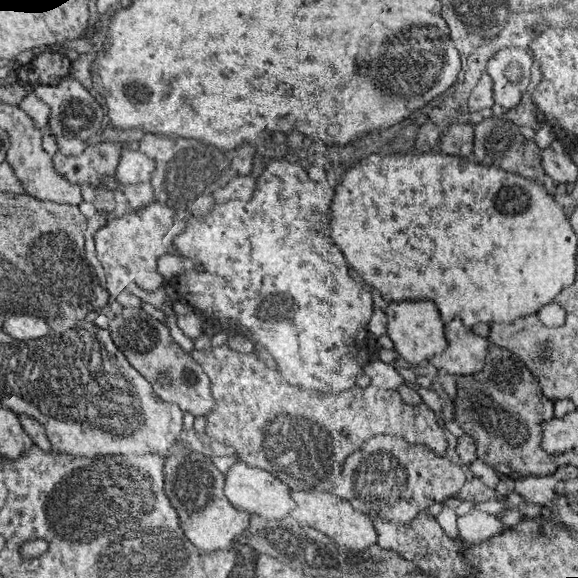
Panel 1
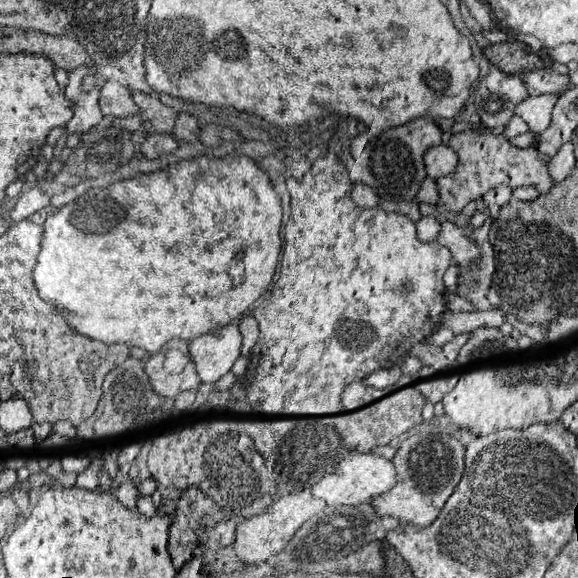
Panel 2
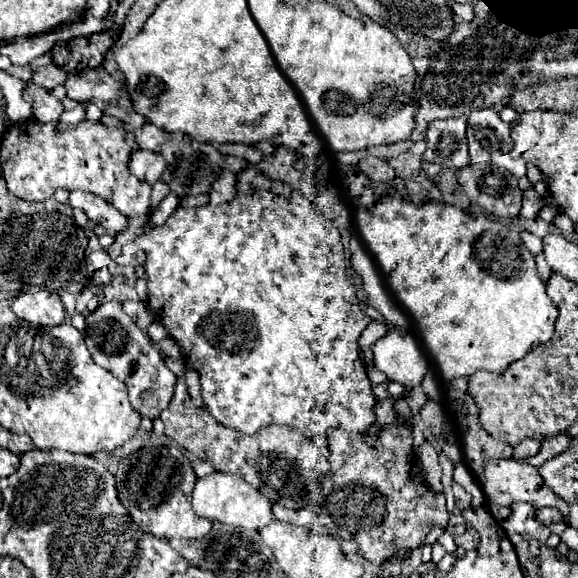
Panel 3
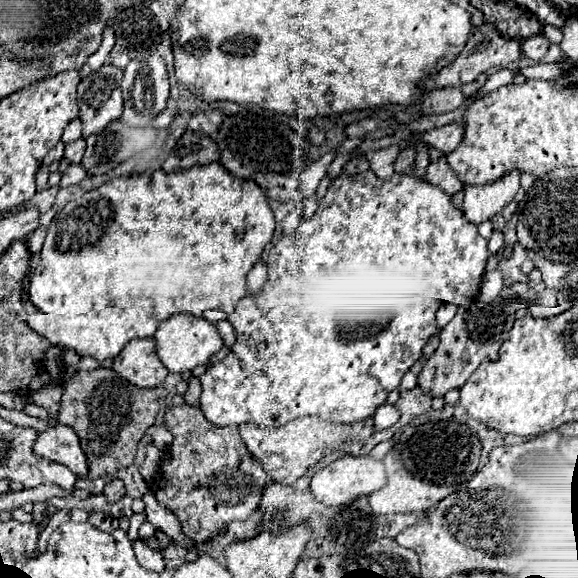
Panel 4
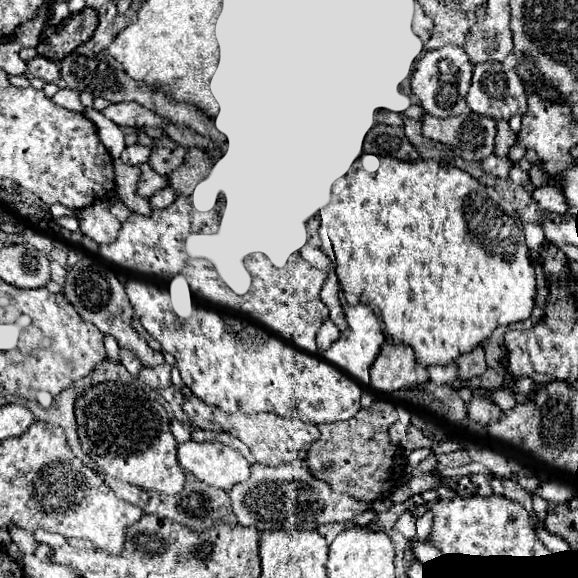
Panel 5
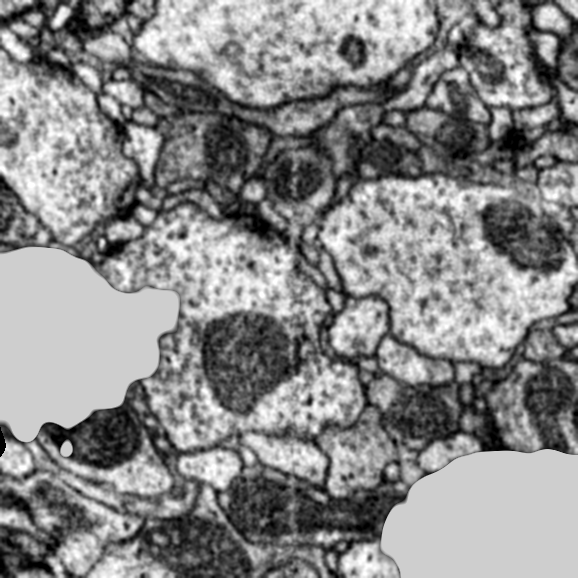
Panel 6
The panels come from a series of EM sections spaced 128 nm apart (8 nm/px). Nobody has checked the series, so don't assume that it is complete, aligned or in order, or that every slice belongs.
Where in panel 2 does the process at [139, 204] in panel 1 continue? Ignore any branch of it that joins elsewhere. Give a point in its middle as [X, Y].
[427, 192]

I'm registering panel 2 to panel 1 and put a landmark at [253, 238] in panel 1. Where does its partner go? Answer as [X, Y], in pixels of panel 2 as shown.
[353, 260]

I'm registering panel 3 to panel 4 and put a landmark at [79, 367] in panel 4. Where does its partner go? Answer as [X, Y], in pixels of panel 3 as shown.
[470, 396]

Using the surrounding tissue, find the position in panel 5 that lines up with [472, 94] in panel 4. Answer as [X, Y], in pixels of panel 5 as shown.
[102, 113]

